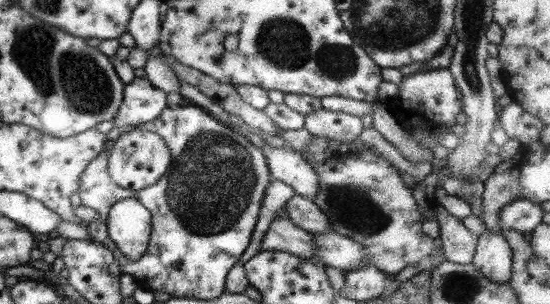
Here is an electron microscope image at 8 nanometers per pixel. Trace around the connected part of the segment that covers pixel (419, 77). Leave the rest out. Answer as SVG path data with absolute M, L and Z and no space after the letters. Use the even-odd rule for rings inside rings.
M447 68L430 69L430 71L414 72L404 76L397 85L398 92L393 98L384 101L383 105L396 118L400 129L420 149L429 150L423 139L437 141L437 136L450 133L456 125L456 115L462 112L460 92Z

